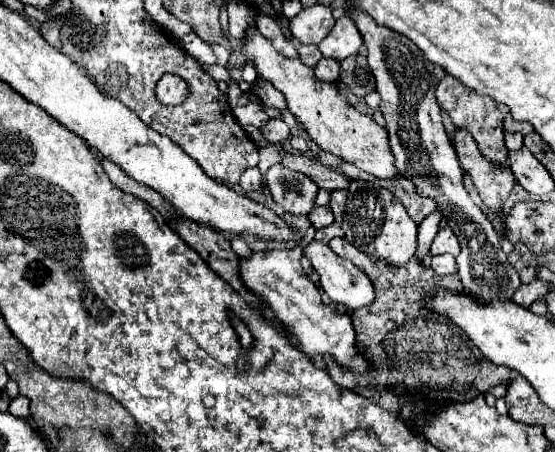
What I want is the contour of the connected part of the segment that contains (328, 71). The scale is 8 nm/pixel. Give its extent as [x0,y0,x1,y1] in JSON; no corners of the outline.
[314,57,340,83]

